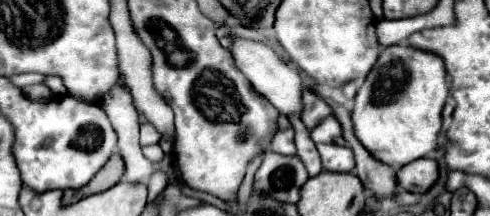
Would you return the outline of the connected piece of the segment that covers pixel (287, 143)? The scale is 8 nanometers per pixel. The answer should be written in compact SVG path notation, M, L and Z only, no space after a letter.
M293 128L277 130L277 134L275 134L273 140L271 140L271 150L273 150L273 152L279 152L279 154L293 156L293 154L295 154L293 136L295 136L295 130L293 130Z

